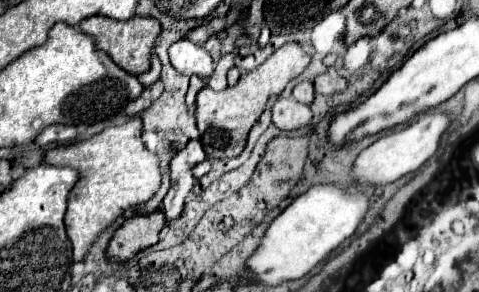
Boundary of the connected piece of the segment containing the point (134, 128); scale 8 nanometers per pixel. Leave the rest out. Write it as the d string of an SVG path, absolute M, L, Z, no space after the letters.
M135 116L121 126L105 128L103 132L65 146L49 148L45 162L53 166L69 166L79 172L77 184L69 192L65 214L67 236L73 244L73 260L81 262L93 240L111 226L127 208L147 202L161 184L159 158L149 154L141 142L141 118Z

